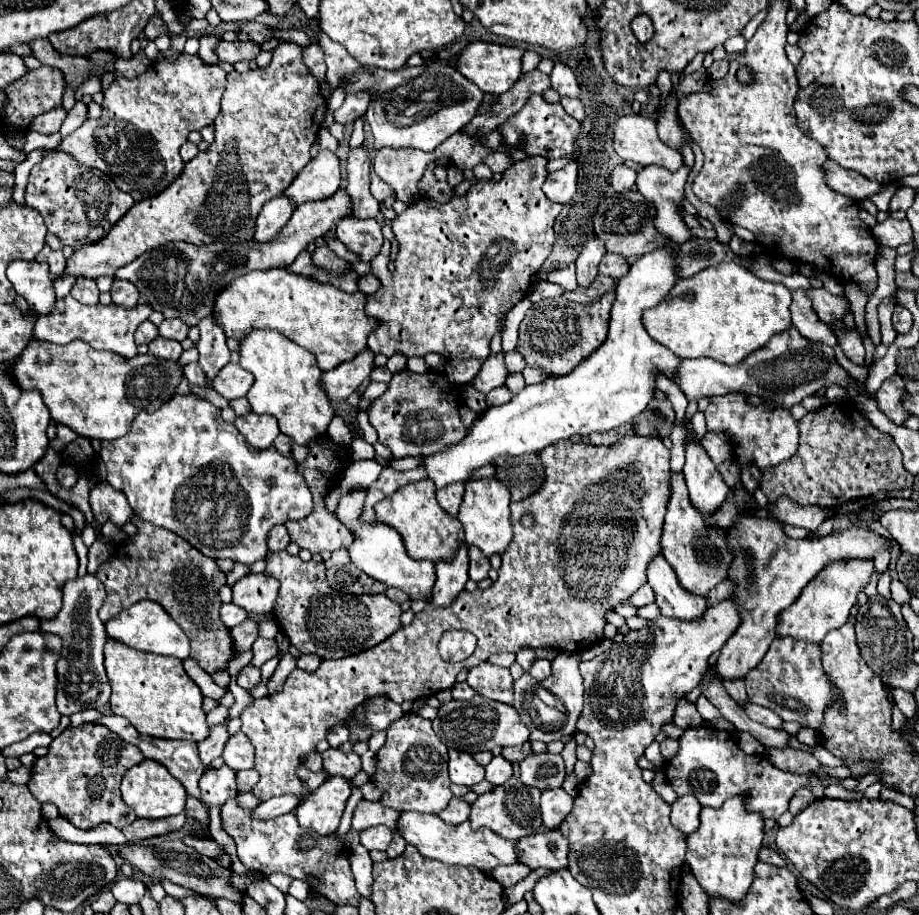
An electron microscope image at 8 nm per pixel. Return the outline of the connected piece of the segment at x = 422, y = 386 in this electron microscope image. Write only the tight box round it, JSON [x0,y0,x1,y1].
[367,371,465,459]

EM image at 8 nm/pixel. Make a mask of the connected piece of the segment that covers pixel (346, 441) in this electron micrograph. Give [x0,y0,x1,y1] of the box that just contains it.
[327,415,351,449]

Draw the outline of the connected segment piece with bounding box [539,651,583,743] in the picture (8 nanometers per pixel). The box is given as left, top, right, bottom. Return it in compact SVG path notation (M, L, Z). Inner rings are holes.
M561 651L553 661L553 673L541 681L539 685L545 687L549 693L553 693L557 699L565 705L565 725L557 729L557 733L547 733L547 743L561 739L563 735L571 735L575 731L575 723L583 709L583 677L579 673L581 655Z

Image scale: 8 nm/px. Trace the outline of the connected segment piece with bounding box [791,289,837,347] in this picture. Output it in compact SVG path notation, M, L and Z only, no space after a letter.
M803 289L793 291L793 303L791 303L791 313L793 313L793 325L797 331L809 339L809 341L821 341L831 347L835 347L837 337L833 335L831 327L821 323L817 313L809 307L809 299L805 299Z

